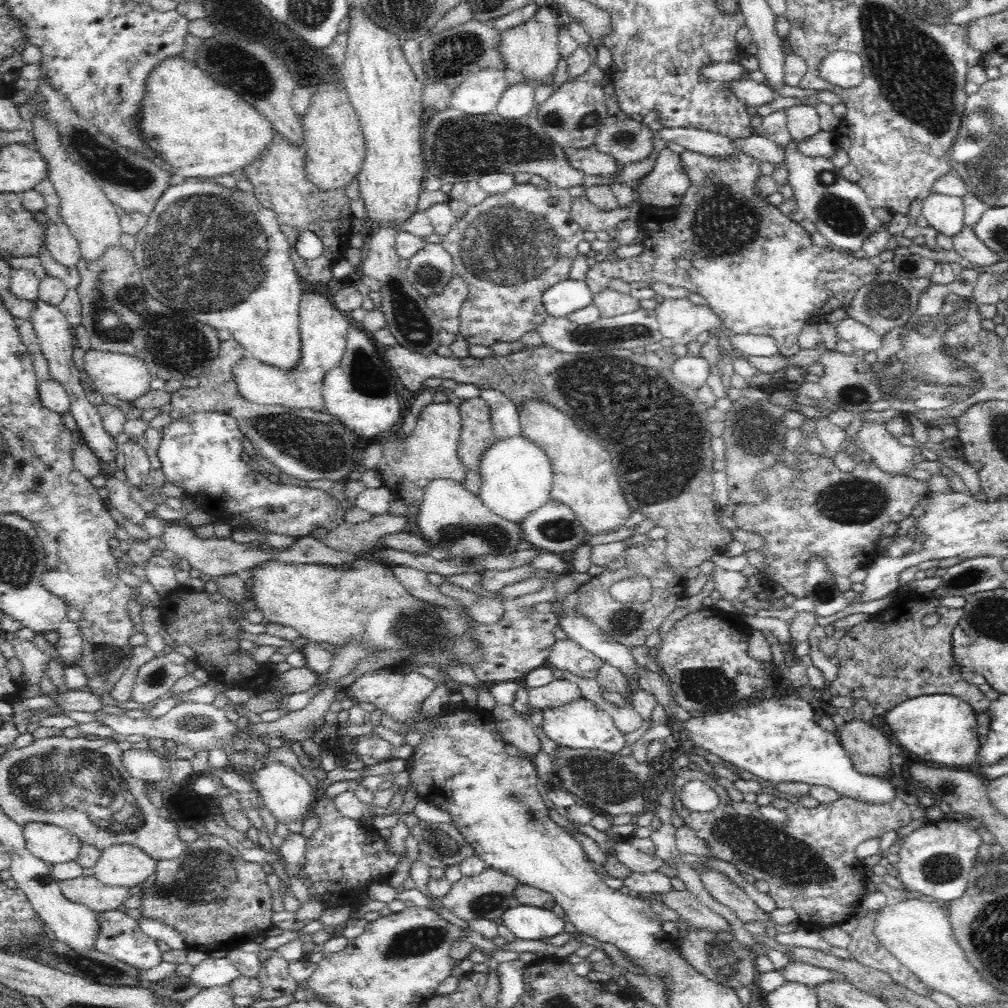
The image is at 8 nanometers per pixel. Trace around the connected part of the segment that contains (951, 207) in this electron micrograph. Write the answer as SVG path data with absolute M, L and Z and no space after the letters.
M933 192L922 204L922 217L936 231L951 238L962 230L964 223L963 198Z

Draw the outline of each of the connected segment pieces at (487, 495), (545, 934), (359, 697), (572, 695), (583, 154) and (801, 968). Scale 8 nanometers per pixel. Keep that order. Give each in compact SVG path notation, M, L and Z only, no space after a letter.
M522 434L497 440L485 449L480 460L482 502L509 521L524 520L530 512L551 499L553 470L543 448Z
M520 905L504 911L503 925L524 940L541 940L550 938L564 932L566 921L564 917L556 915L553 911L538 906Z
M388 667L365 673L348 690L349 695L356 702L374 704L376 709L381 710L384 714L388 714L392 720L405 724L418 712L424 700L429 698L436 686L437 684L434 680L416 674L416 672L398 674L398 672L395 672L395 668Z
M555 679L550 685L529 690L529 708L555 708L582 698L582 690L570 680Z
M592 145L584 149L566 149L568 163L584 175L614 178L617 172L617 161L607 154L599 152Z
M791 962L788 966L780 968L778 973L784 975L786 982L805 984L809 987L815 987L817 984L822 984L826 981L847 981L845 976L839 972L832 972L832 970L816 965L798 962Z

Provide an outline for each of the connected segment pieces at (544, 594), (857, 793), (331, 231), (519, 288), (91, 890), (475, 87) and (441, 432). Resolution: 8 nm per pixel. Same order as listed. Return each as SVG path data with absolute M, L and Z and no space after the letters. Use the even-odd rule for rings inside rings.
M545 580L541 590L520 597L505 598L505 616L497 623L484 625L474 622L469 634L481 646L481 664L474 669L475 676L485 685L492 682L523 682L526 676L544 666L549 656L549 650L557 642L553 630L558 626L558 615L552 610L547 614L539 614L533 610L536 603L555 598L553 580Z
M796 695L790 698L770 698L752 702L752 706L738 710L721 710L693 716L683 722L696 747L720 757L738 769L744 768L772 784L806 783L814 787L828 787L841 796L861 800L866 804L884 804L896 796L892 781L862 775L852 765L838 742L836 734L822 730L812 722L812 706Z
M272 130L272 140L266 145L261 156L258 157L256 161L250 162L250 164L245 166L242 170L247 179L254 186L252 193L255 198L264 208L271 211L277 217L277 222L290 243L292 250L291 259L295 262L296 271L300 274L300 279L304 280L306 285L316 285L317 283L329 284L333 281L333 267L344 258L345 251L354 240L351 225L354 216L344 189L336 188L334 190L324 190L316 187L307 180L305 172L306 158L307 148L305 148L305 144L291 144L287 138L282 137L282 134L276 132L276 130ZM304 230L312 231L322 240L324 248L318 258L308 260L296 254L295 244L298 242L300 232L304 232Z
M530 183L516 184L508 192L498 195L488 195L481 204L469 206L465 216L460 218L460 220L456 220L452 224L451 231L443 236L441 245L452 255L455 273L460 274L460 277L464 278L469 284L468 298L464 301L459 312L460 326L458 332L462 338L465 338L467 344L472 344L472 346L474 344L482 344L491 347L496 343L512 343L515 340L521 339L527 332L536 329L539 324L542 324L548 318L549 314L544 308L544 303L541 302L542 296L546 290L549 290L558 282L571 279L570 272L572 263L575 262L575 258L579 255L578 243L584 239L584 230L575 222L571 214L572 202L572 196L564 188L550 186L547 190L540 190L540 188Z
M91 871L76 878L61 880L59 885L67 900L74 904L84 904L96 914L116 911L130 899L130 887L102 885Z
M506 65L504 69L500 70L483 68L465 78L456 88L452 89L452 96L449 97L449 108L462 111L466 115L487 115L495 112L503 92L510 86L510 83L506 81L506 69L508 69Z
M432 402L422 408L416 429L412 430L406 438L395 438L394 430L388 430L388 433L378 437L378 441L384 443L378 469L383 476L384 484L409 508L408 516L412 516L412 513L418 516L426 485L432 480L442 477L463 484L469 470L457 453L460 432L459 407L450 402Z

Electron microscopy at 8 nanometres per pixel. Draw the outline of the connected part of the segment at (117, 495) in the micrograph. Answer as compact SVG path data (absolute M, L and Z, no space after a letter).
M106 472L103 475L108 476L107 482L103 487L106 502L112 504L116 510L119 510L125 518L128 518L134 524L142 525L148 513L130 497L129 484L116 479L114 472Z

